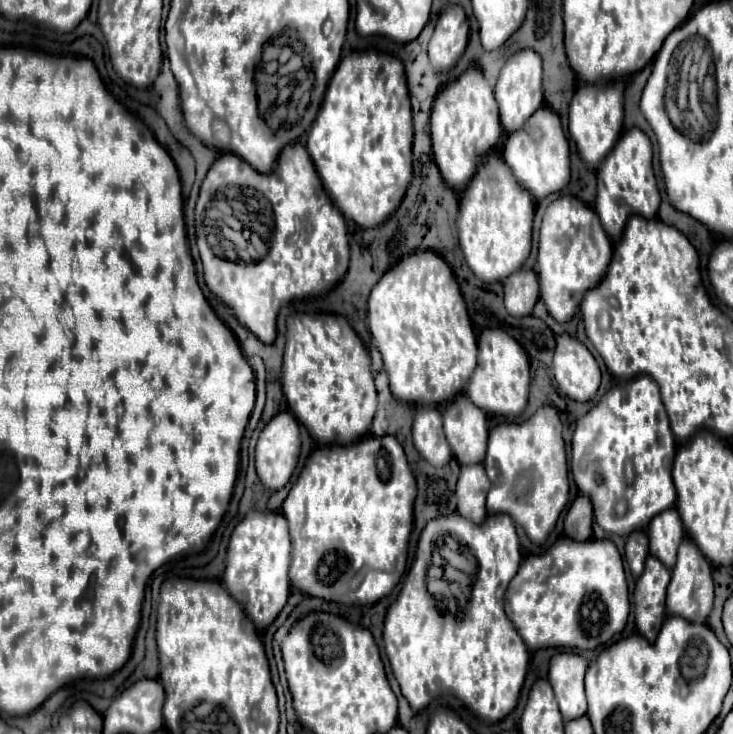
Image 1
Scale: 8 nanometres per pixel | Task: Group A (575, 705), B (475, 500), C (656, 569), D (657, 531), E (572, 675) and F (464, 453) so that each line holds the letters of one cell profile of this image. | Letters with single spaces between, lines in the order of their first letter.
A E
B
C
D
F

